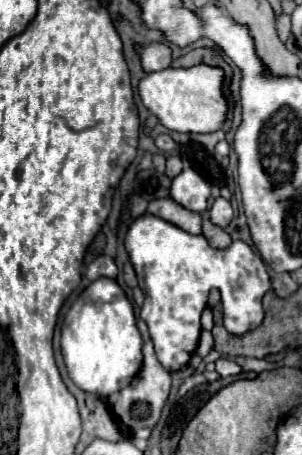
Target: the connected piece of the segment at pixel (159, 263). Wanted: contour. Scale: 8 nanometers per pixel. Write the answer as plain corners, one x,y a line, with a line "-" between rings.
144,214
130,224
124,246
144,292
140,318
148,324
156,356
168,372
182,370
198,348
200,314
210,288
218,288
222,294
228,332
244,334
260,326
264,318
262,298
270,290
270,278
262,258
242,240
234,240
224,250
212,250
204,236
188,234
162,218

